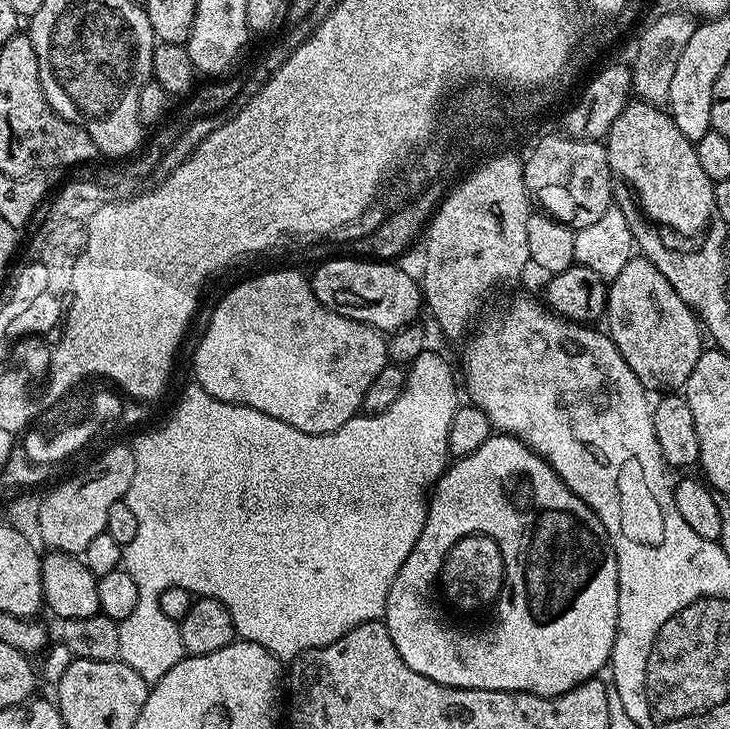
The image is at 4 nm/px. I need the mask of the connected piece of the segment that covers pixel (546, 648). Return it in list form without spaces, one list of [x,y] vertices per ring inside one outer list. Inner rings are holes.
[[[492,434],[478,450],[474,450],[469,456],[453,459],[445,468],[440,479],[436,481],[435,488],[430,493],[428,501],[428,513],[426,522],[422,526],[422,534],[418,534],[418,542],[414,542],[414,550],[406,554],[406,562],[402,562],[402,570],[398,570],[398,578],[394,578],[394,586],[390,586],[388,601],[384,607],[382,617],[390,630],[390,638],[394,638],[394,646],[398,654],[402,654],[402,662],[410,666],[410,670],[418,670],[418,674],[426,674],[439,684],[454,686],[455,688],[481,688],[482,690],[494,690],[495,692],[529,692],[535,696],[561,696],[574,686],[591,680],[601,675],[600,671],[609,667],[612,658],[612,647],[616,641],[616,623],[618,622],[618,566],[616,555],[612,552],[612,544],[608,541],[606,530],[602,522],[562,482],[562,478],[552,467],[547,464],[538,453],[530,450],[517,436],[507,434]],[[486,535],[498,544],[504,559],[505,574],[504,586],[494,604],[496,609],[496,621],[489,628],[481,632],[463,632],[460,628],[451,628],[448,624],[440,621],[440,612],[432,601],[432,587],[437,587],[442,570],[443,560],[447,552],[463,536]]]

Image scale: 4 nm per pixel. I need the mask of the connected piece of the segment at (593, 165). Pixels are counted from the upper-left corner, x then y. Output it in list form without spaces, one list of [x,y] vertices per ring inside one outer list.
[[[544,136],[532,148],[532,153],[524,160],[524,181],[529,197],[541,204],[543,211],[553,216],[559,224],[573,230],[591,226],[598,218],[613,207],[612,188],[614,181],[608,165],[608,149],[599,140],[575,140],[573,136]]]

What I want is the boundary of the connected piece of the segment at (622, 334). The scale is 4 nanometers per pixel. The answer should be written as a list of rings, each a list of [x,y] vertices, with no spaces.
[[[643,256],[631,257],[620,274],[609,283],[604,320],[608,322],[606,330],[615,342],[616,349],[642,382],[645,391],[674,392],[687,384],[698,358],[704,351],[702,326],[696,319],[695,312],[682,302],[678,292],[662,277],[662,272]]]

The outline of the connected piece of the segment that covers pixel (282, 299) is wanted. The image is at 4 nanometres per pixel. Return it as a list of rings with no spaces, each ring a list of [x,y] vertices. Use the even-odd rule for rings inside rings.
[[[284,268],[281,272],[264,272],[261,276],[256,276],[253,280],[244,280],[237,288],[230,289],[221,300],[215,301],[213,317],[210,318],[209,326],[204,329],[200,338],[200,345],[197,346],[196,353],[192,356],[192,368],[196,371],[195,383],[200,384],[202,390],[206,390],[206,394],[222,402],[262,410],[262,414],[270,414],[270,418],[278,418],[278,422],[286,422],[286,426],[294,426],[294,430],[302,430],[306,434],[318,434],[319,436],[338,430],[338,426],[350,422],[350,418],[363,409],[364,395],[366,389],[370,387],[370,382],[374,382],[374,374],[378,374],[378,370],[382,370],[382,366],[389,363],[388,346],[381,333],[368,324],[346,318],[330,310],[322,302],[318,302],[309,277],[295,272],[292,268]]]

